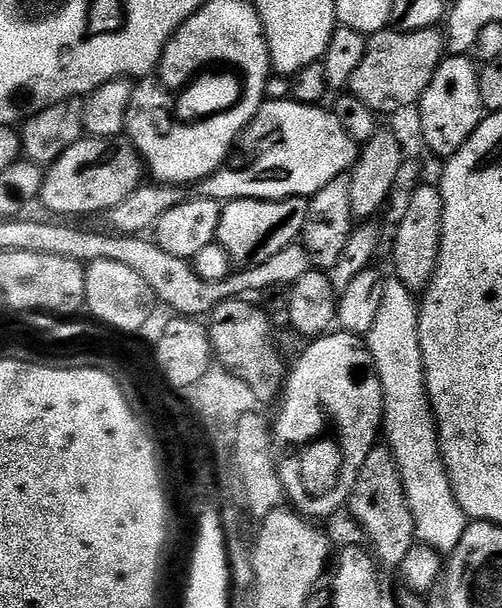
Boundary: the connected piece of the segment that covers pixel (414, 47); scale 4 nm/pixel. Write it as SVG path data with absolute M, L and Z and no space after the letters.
M439 27L417 32L385 30L368 40L368 49L354 70L350 85L351 95L356 96L377 114L400 112L403 108L419 105L426 86L446 56L446 41Z

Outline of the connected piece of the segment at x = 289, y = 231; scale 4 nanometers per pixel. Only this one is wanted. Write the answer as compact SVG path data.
M287 196L284 200L230 200L221 207L215 243L219 244L233 265L261 264L266 262L266 258L274 258L278 250L286 250L286 246L299 241L307 213L308 200L302 196Z

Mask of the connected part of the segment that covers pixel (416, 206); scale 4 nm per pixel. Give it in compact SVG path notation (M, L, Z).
M421 183L414 190L414 198L410 198L406 218L402 218L400 225L394 229L394 236L396 236L396 241L392 244L392 264L396 267L394 276L414 294L423 293L432 280L440 257L443 217L444 199L440 197L439 187Z

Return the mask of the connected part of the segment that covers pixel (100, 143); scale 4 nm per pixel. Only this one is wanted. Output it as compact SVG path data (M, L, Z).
M85 138L70 146L70 150L62 154L62 158L47 165L38 200L39 203L44 203L56 218L88 216L91 212L107 214L111 208L118 206L118 202L122 202L122 198L126 198L126 194L140 187L140 172L142 176L142 161L131 143L120 138Z

